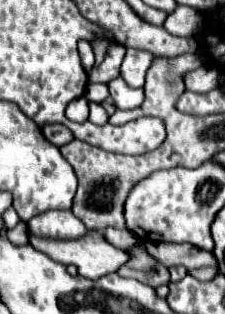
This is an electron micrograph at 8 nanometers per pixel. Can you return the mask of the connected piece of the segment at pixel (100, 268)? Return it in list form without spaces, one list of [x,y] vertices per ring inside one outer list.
[[[28,229],[28,241],[36,251],[48,255],[50,259],[54,259],[62,265],[74,265],[78,269],[78,273],[86,279],[100,279],[104,275],[110,275],[132,259],[128,249],[120,249],[120,247],[112,245],[110,241],[106,241],[106,237],[100,231],[88,231],[86,235],[82,235],[78,239],[54,239],[54,237],[38,237]]]

